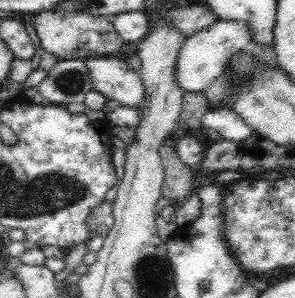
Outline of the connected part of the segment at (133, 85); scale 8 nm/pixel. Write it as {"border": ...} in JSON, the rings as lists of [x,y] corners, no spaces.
{"border":[[[105,55],[92,56],[84,62],[94,91],[121,105],[141,109],[145,89],[139,72],[133,71],[127,60]]]}

